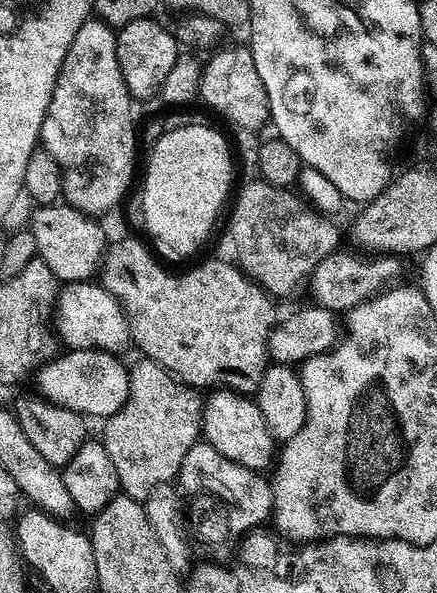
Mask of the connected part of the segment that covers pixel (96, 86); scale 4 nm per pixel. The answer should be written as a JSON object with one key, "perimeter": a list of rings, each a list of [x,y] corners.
{"perimeter":[[[91,16],[84,24],[80,24],[80,32],[76,32],[72,48],[68,48],[60,64],[52,100],[48,104],[48,112],[42,125],[40,146],[54,157],[56,164],[62,169],[65,201],[83,214],[91,216],[102,216],[98,214],[112,209],[118,201],[121,203],[127,197],[126,189],[134,178],[136,126],[134,130],[134,114],[130,111],[132,99],[120,72],[120,60],[116,60],[117,39],[115,27],[97,16]]]}

